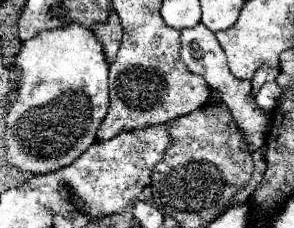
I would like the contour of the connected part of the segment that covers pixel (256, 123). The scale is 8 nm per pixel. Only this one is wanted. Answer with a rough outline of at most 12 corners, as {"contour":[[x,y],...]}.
{"contour":[[182,29],[180,57],[220,93],[250,151],[272,123],[230,73],[216,35]]}

